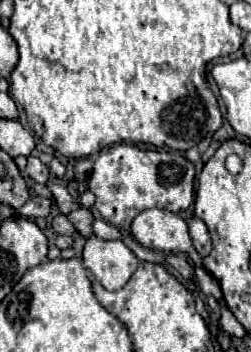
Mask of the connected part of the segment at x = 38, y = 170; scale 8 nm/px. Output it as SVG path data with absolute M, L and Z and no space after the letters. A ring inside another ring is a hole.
M29 156L29 158L27 158L27 174L29 174L35 182L45 184L47 178L49 178L49 166L43 164L43 162L41 162L39 158L35 158L35 156Z

